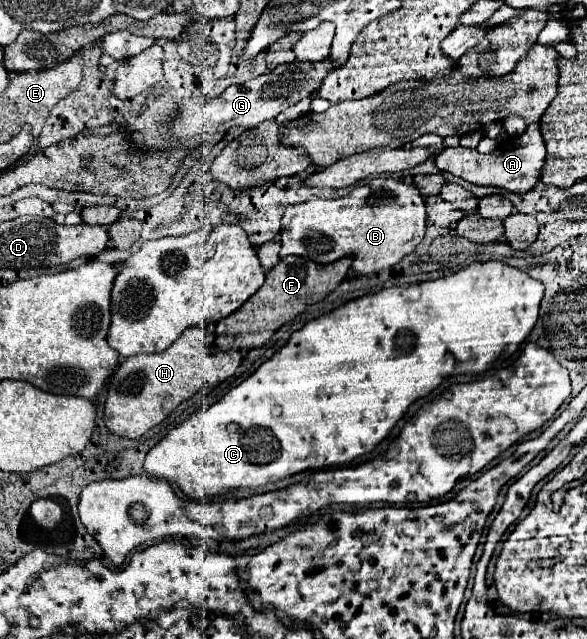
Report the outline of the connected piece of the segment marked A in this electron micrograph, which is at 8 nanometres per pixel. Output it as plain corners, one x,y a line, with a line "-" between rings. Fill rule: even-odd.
532,123
520,137
510,141
506,139
502,145
496,147
496,151
488,155
482,155
476,149
466,149
466,147
454,147
454,149
446,147
436,155
434,161
440,171
448,171
454,177
460,177
468,183
492,185
512,193
526,193
536,185
544,165
544,157
546,157
546,149
544,149
544,139
540,135
540,127
538,123

